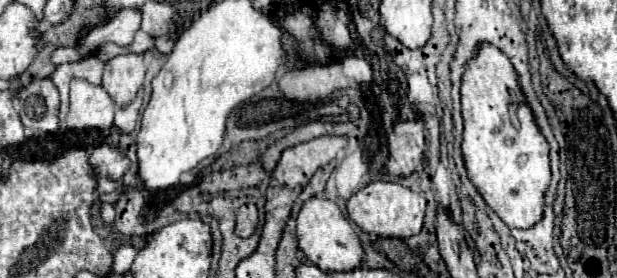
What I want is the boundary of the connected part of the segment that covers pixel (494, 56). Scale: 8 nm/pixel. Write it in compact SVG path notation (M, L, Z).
M482 44L480 52L466 66L462 84L462 110L464 110L464 142L462 154L468 168L468 176L494 212L510 228L532 228L544 218L546 192L550 186L550 144L544 138L540 126L534 120L532 108L520 88L518 74L512 62L492 44Z

